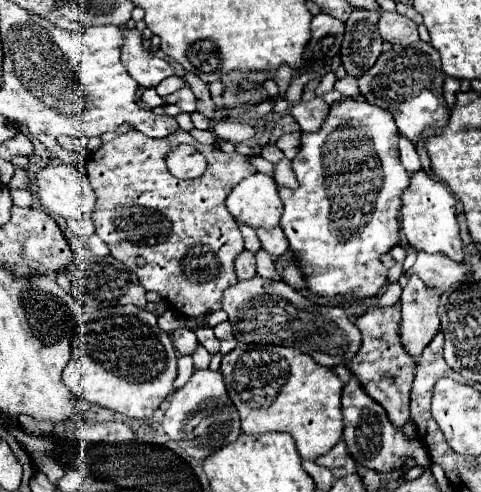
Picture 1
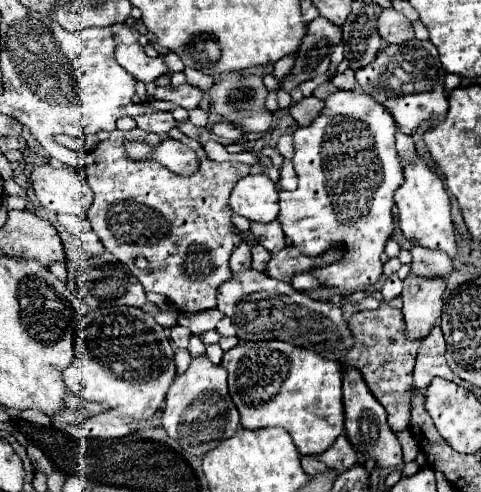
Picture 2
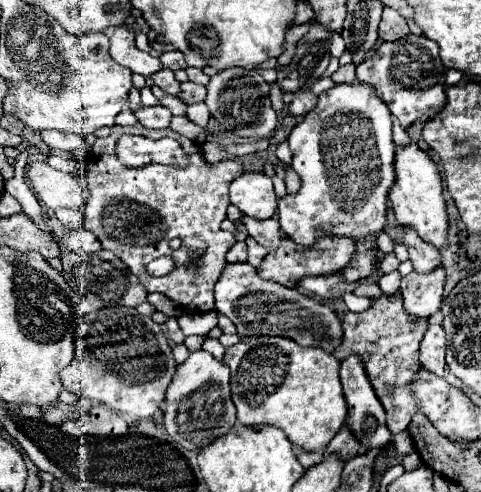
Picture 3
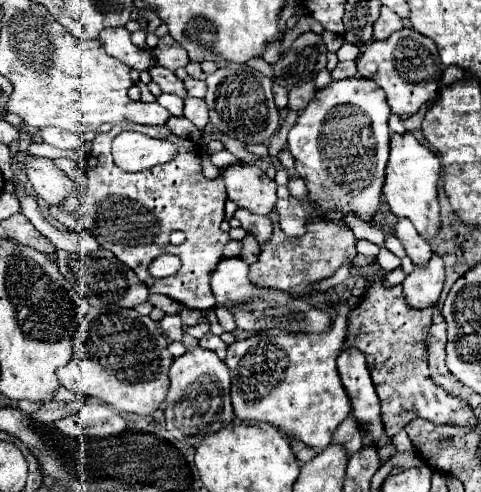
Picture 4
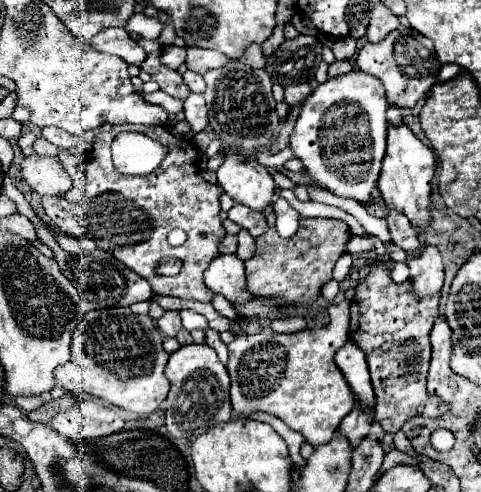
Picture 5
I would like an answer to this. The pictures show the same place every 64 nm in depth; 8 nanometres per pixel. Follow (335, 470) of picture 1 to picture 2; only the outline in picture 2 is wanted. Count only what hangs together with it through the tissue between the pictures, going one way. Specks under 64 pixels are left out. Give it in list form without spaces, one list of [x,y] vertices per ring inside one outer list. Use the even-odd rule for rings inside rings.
[[[342,434],[334,440],[334,444],[326,452],[320,454],[320,460],[326,466],[336,468],[336,472],[344,472],[358,460],[358,456],[356,456],[356,450],[352,448],[352,444],[348,442],[348,436]]]

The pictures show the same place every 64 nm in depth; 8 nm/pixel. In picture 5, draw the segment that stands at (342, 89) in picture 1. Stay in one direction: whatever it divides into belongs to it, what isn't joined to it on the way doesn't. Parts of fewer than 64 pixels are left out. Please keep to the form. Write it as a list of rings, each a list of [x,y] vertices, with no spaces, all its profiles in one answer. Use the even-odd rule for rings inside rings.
[[[336,60],[328,66],[328,76],[338,76],[338,74],[346,74],[352,70],[352,64],[348,60]]]

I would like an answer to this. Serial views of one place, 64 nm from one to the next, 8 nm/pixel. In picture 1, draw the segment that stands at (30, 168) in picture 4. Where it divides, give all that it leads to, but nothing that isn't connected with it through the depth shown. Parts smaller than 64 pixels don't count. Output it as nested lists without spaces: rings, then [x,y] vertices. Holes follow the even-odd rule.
[[[46,166],[34,176],[40,204],[62,218],[90,216],[96,196],[84,166]]]

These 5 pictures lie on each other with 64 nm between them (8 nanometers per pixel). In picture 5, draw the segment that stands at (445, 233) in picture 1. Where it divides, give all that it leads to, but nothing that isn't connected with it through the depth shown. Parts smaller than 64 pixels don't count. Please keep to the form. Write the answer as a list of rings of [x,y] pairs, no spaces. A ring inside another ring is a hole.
[[[402,122],[400,126],[388,126],[388,146],[382,160],[382,170],[378,176],[378,188],[388,208],[396,208],[406,214],[414,226],[426,226],[430,220],[430,192],[432,192],[432,176],[436,170],[434,152],[424,146],[414,132]]]

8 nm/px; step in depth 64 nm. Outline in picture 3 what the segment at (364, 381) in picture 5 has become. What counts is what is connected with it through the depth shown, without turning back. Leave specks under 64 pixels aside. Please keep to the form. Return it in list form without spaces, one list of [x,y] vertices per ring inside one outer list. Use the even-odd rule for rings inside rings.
[[[352,354],[348,358],[344,358],[340,362],[340,380],[342,380],[342,388],[344,388],[344,396],[348,402],[348,426],[352,428],[354,436],[360,440],[360,444],[364,444],[366,448],[386,448],[388,442],[392,440],[392,434],[386,428],[386,420],[384,420],[384,408],[378,400],[378,396],[374,394],[374,388],[368,380],[368,374],[364,372],[364,364],[362,358]]]

